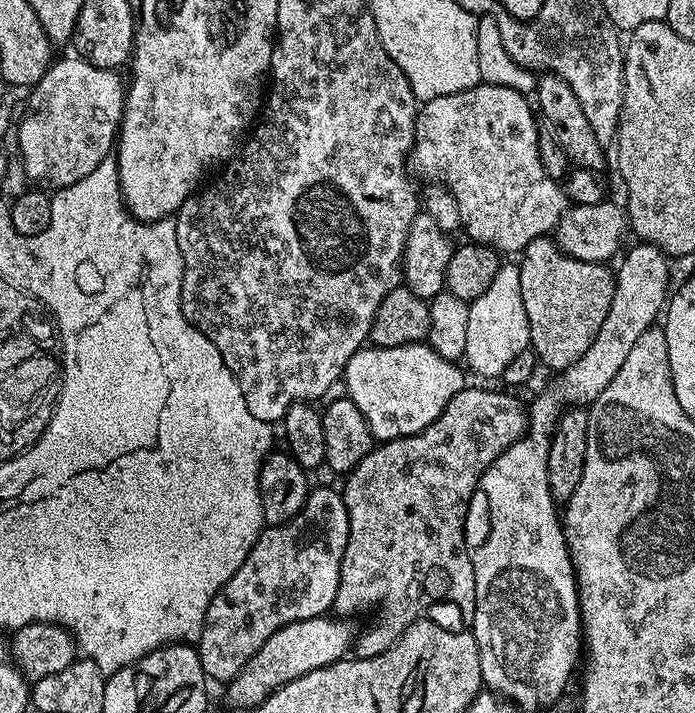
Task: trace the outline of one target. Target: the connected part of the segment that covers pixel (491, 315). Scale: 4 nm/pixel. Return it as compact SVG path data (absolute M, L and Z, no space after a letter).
M501 263L498 274L494 274L494 282L490 282L485 292L478 294L476 300L468 305L470 310L470 322L466 322L466 350L463 359L468 360L467 367L477 372L480 376L503 377L506 366L518 354L529 351L530 326L526 318L526 306L522 306L522 278L520 277L519 263Z

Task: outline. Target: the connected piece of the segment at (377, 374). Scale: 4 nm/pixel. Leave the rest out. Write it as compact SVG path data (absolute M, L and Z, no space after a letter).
M426 342L393 348L365 346L350 358L350 362L344 368L342 384L348 387L347 399L352 400L354 406L358 406L362 418L366 418L373 441L397 440L426 430L426 426L430 426L430 422L437 420L442 410L446 410L450 398L454 398L454 394L466 387L465 369L460 369L460 366L459 363L439 356Z

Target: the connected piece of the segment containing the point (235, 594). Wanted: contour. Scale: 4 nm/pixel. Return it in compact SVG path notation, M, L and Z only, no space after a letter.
M313 487L308 493L302 510L285 524L274 524L265 527L264 531L254 542L246 562L238 566L234 578L226 582L218 590L214 602L210 602L210 610L206 610L204 628L200 631L200 638L195 645L200 655L202 670L209 681L233 680L262 650L266 638L274 634L282 626L290 626L290 622L302 622L306 618L325 615L335 605L338 586L340 585L340 567L342 554L346 554L346 542L350 534L350 522L346 514L344 497L332 488Z

